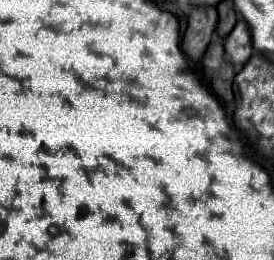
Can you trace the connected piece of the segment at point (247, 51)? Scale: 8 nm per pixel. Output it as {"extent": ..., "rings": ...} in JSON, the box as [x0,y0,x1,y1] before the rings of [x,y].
{"extent":[226,19,252,69],"rings":[[[240,19],[236,23],[236,27],[232,29],[232,33],[226,37],[226,53],[230,57],[230,63],[240,69],[252,55],[252,37],[248,31],[248,25],[244,19]]]}

